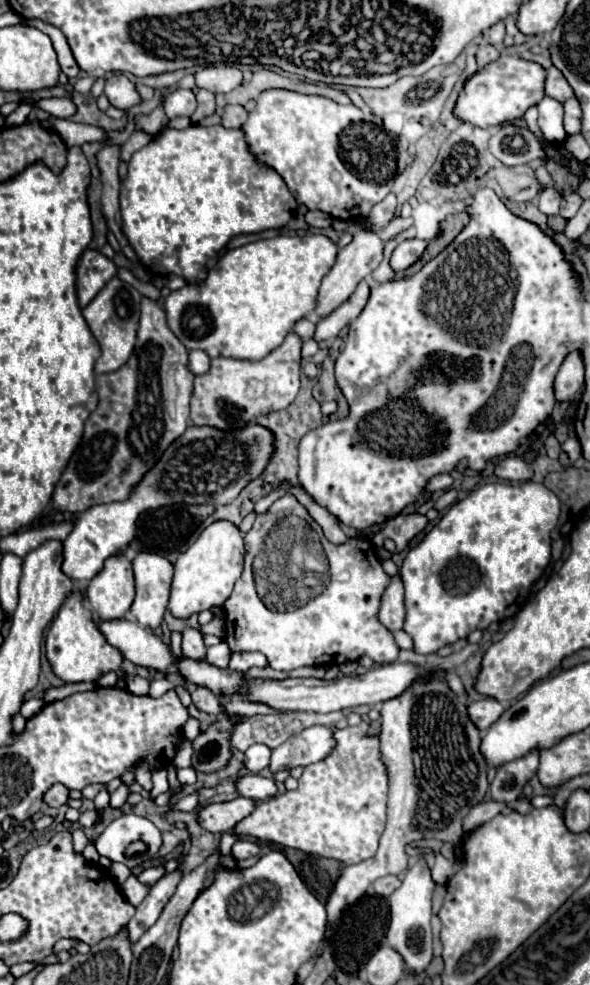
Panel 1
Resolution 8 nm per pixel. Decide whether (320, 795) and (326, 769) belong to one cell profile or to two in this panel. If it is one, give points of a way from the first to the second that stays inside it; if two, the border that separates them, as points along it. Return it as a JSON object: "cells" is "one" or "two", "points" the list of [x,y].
{"cells":"one","points":[[324,783]]}

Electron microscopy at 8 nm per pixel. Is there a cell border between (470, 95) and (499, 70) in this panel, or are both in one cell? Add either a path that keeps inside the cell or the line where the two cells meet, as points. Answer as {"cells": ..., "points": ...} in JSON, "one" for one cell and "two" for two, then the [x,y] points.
{"cells":"one","points":[[472,85]]}

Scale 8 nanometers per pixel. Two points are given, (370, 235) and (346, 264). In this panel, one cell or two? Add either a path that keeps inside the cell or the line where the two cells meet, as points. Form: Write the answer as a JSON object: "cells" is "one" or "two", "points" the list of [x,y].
{"cells":"one","points":[[352,247]]}

